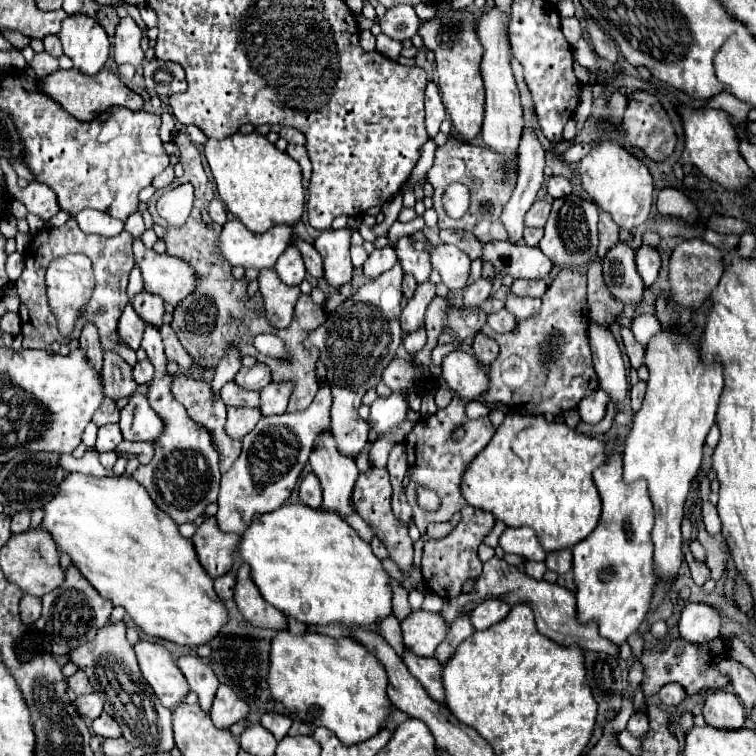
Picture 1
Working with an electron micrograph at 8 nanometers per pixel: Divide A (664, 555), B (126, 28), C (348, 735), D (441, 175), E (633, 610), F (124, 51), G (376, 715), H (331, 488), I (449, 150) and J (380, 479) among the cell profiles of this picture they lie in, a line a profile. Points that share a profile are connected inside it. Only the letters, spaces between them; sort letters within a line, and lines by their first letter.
A
B F
C G
D I
E
H
J

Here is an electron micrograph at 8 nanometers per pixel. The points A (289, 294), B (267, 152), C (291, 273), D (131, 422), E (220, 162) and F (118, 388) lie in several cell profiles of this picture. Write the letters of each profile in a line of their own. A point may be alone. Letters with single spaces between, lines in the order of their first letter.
A
B E
C
D
F

